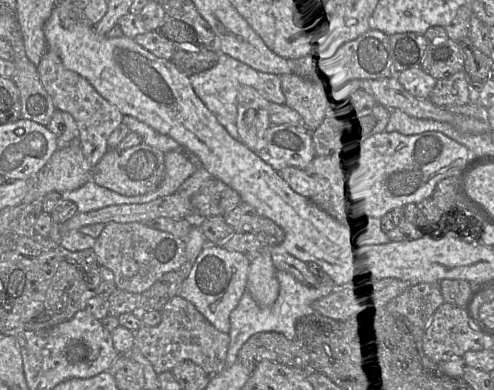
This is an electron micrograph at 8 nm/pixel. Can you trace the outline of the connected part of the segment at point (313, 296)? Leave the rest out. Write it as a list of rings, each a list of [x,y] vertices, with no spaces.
[[[277,270],[276,276],[279,282],[279,294],[273,305],[260,307],[246,290],[238,305],[230,314],[230,343],[228,347],[225,367],[229,367],[238,361],[238,353],[242,345],[253,335],[259,332],[278,332],[290,340],[296,340],[296,323],[304,316],[315,312],[313,303],[335,290],[335,283],[329,275],[320,279],[319,286],[308,286],[297,281],[290,273]]]

